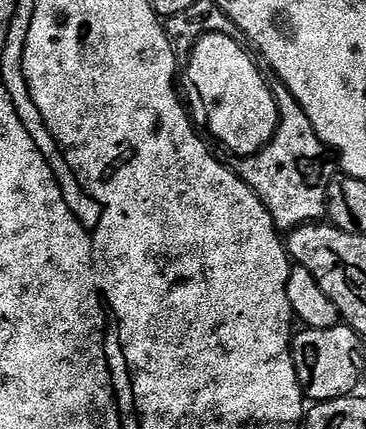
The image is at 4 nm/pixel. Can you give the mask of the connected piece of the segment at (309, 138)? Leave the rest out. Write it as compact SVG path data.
M271 79L269 87L278 111L278 128L257 155L237 161L236 174L258 195L260 202L274 220L275 228L293 230L303 224L321 221L325 217L326 189L324 175L322 176L324 145L308 114L304 114L296 98L284 87L282 81Z

